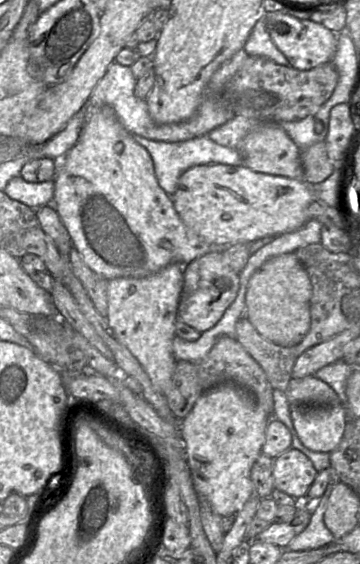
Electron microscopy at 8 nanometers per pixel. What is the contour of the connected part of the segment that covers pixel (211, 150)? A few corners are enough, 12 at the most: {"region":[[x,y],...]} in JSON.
{"region":[[208,135],[180,142],[134,138],[170,196],[193,166],[242,165]]}

